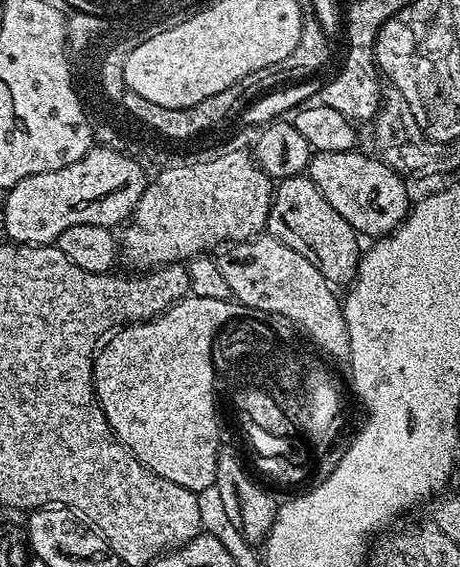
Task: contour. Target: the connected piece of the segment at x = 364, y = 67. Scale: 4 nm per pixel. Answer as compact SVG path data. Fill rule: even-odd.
M380 17L374 23L346 21L348 54L344 57L344 66L341 67L340 73L334 74L329 81L328 79L325 80L320 89L319 104L334 107L334 111L338 111L338 115L347 117L353 123L361 123L360 121L371 122L380 107L382 85L378 80L375 47L378 31L384 26L387 18ZM376 77L378 82L376 82Z

